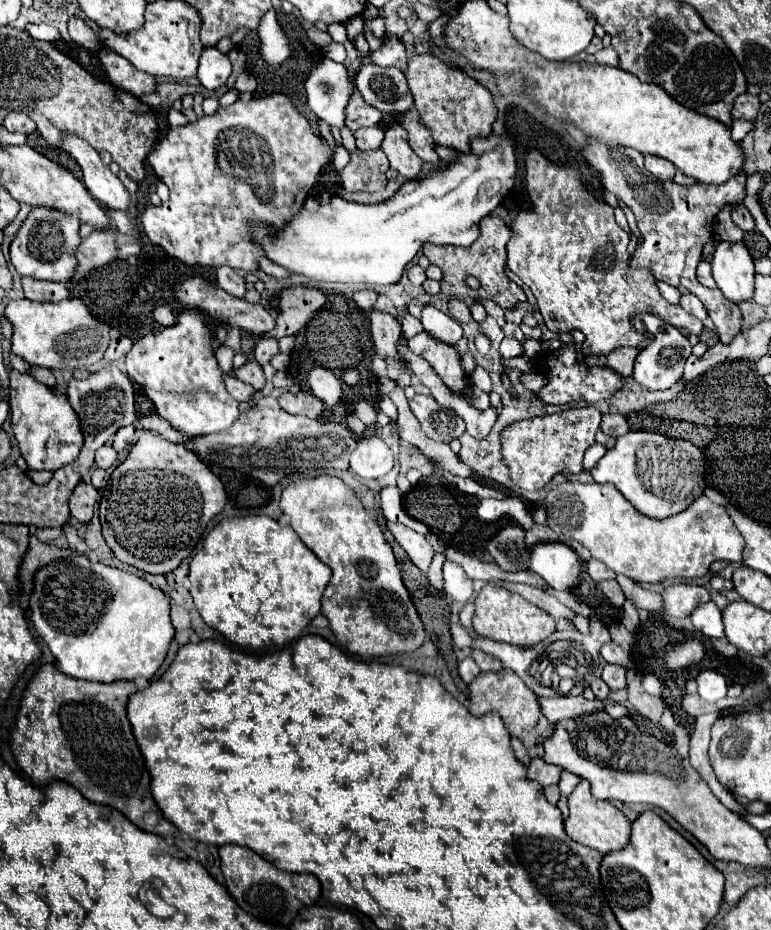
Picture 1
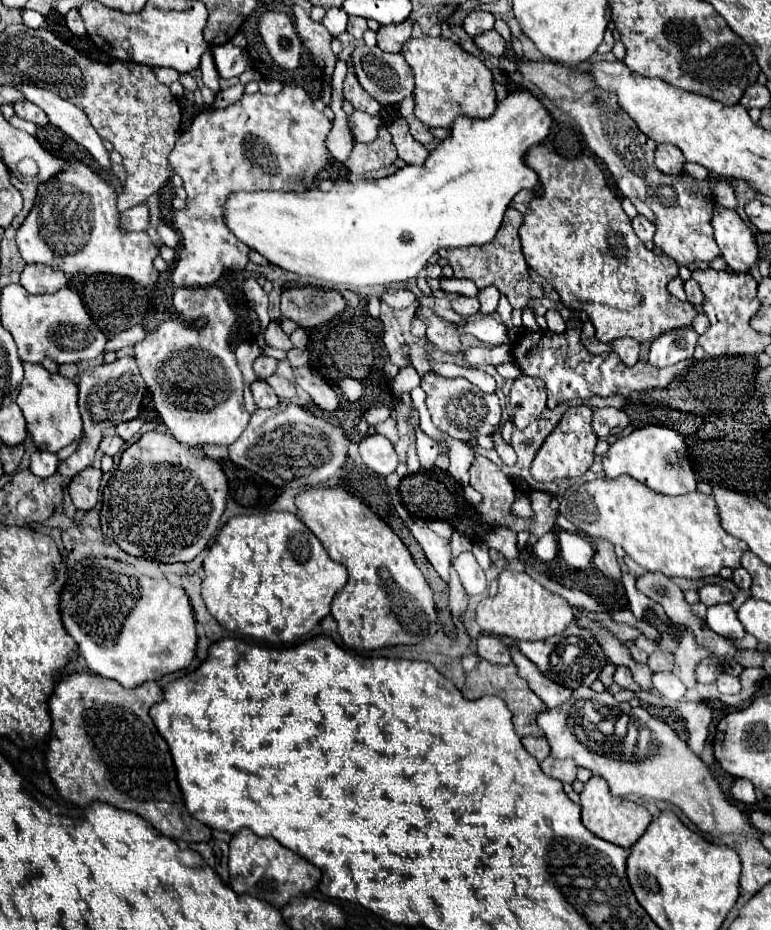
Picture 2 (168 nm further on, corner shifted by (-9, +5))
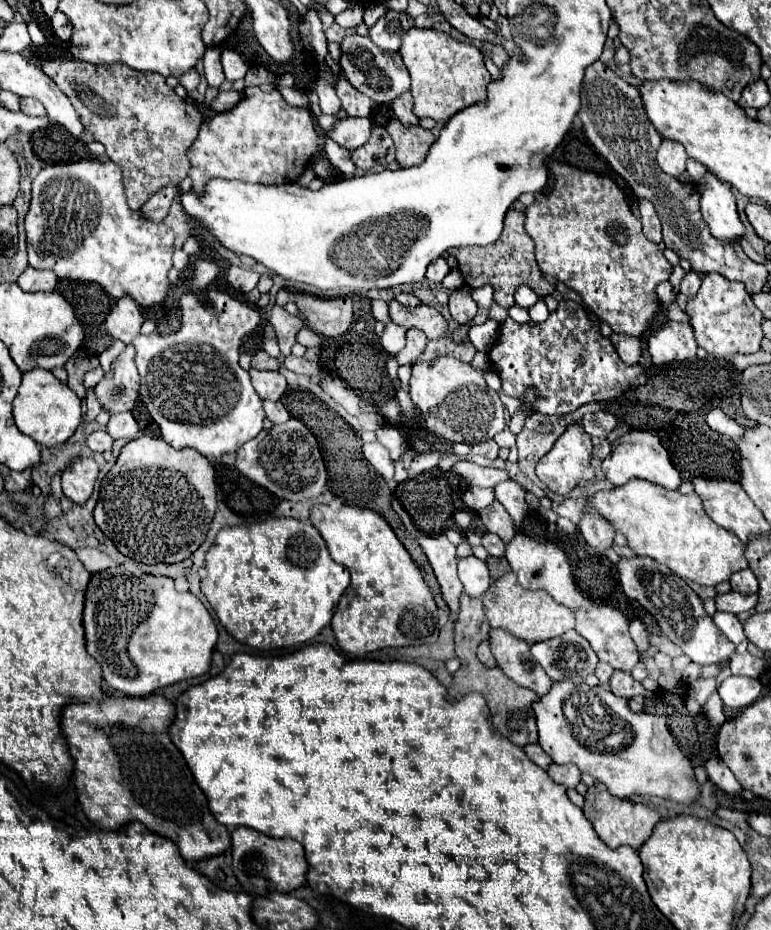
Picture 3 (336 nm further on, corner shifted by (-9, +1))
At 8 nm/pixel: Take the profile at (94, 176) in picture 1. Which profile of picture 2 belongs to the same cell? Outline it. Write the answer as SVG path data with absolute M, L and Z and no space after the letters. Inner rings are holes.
M21 83L17 89L23 93L23 97L27 101L39 105L47 113L47 117L53 125L57 125L73 141L83 145L95 157L95 161L101 165L103 171L107 171L107 173L111 171L111 161L109 161L107 149L103 147L101 137L97 135L97 131L89 123L85 111L81 111L73 103L69 103L67 99L61 99L57 93L43 89L43 87Z

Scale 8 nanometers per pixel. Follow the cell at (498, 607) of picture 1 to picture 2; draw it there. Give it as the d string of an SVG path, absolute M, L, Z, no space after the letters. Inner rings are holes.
M503 571L499 575L499 591L493 597L485 597L477 607L477 623L491 635L507 635L517 641L547 639L555 633L563 633L573 621L573 609L561 595L545 589L525 571Z

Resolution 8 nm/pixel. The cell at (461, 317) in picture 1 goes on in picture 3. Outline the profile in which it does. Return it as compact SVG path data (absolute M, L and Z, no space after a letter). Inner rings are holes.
M453 291L449 297L451 317L459 323L471 323L477 313L477 303L473 301L469 291Z

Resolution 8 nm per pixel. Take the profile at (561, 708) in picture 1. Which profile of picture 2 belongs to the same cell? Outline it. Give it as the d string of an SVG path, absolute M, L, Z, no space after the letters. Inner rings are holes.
M511 645L509 651L513 663L517 665L517 675L529 683L529 687L543 699L547 707L559 707L563 701L571 699L571 689L543 677L543 673L535 667L535 663L527 661L525 655L519 655L519 651L515 651L515 645Z

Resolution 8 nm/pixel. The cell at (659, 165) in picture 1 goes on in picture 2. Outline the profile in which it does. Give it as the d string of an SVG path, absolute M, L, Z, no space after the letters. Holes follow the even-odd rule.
M663 143L663 145L657 145L657 149L655 149L655 165L665 175L679 175L679 173L683 173L685 157L679 147Z

